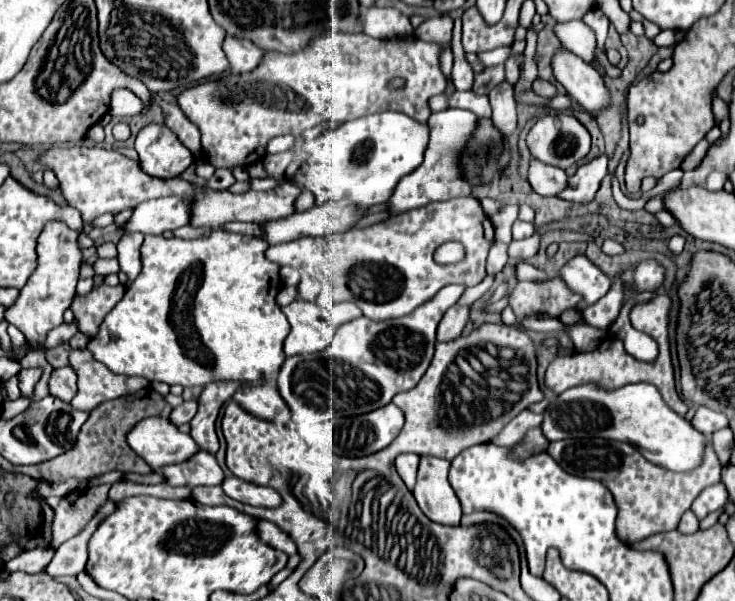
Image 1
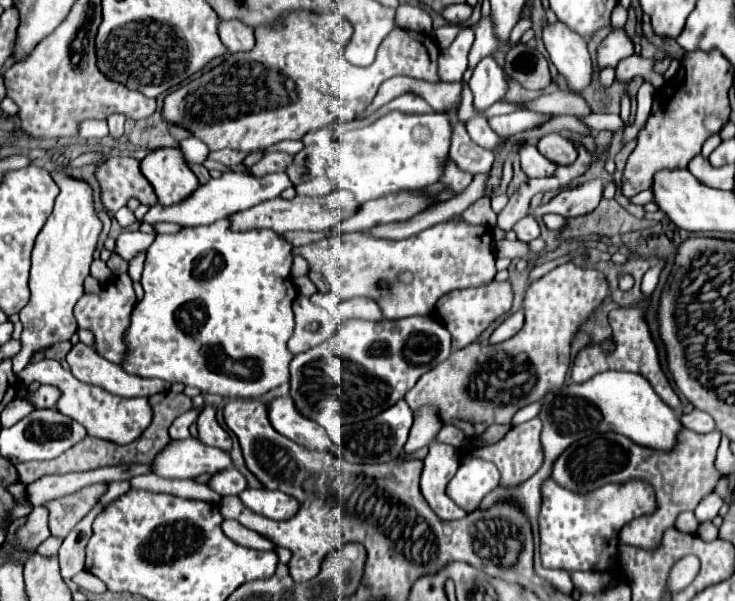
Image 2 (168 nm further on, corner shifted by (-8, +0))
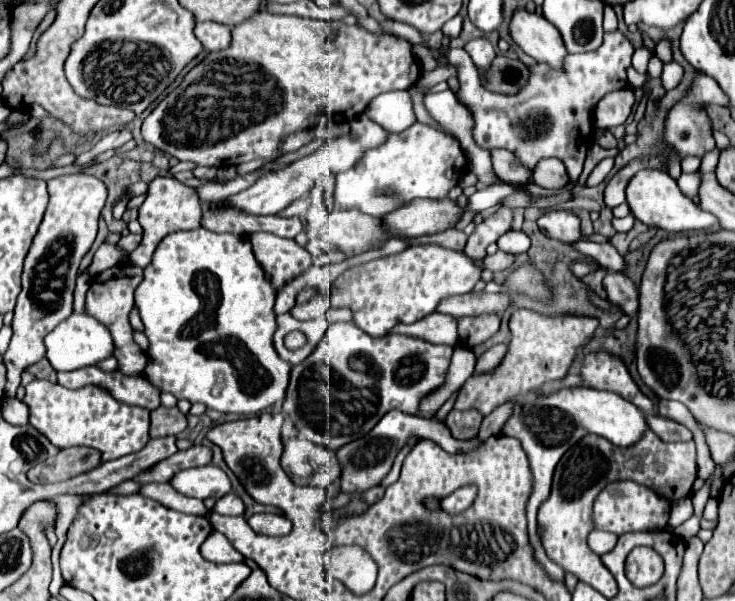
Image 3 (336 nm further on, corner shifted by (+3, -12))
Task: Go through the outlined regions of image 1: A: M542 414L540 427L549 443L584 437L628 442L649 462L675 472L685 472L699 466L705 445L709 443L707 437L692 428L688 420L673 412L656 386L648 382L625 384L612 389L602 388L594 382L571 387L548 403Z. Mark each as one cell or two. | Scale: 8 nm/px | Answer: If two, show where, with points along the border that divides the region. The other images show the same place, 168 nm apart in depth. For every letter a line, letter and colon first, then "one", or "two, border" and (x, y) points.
A: one

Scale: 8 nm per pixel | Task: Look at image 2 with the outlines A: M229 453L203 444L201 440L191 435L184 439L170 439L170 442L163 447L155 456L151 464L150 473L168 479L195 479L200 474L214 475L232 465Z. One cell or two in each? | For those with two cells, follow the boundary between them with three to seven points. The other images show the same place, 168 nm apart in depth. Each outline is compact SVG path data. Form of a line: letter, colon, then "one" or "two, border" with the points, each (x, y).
A: one

